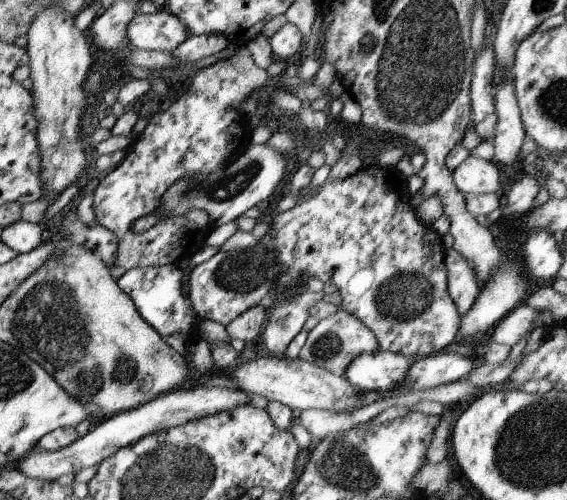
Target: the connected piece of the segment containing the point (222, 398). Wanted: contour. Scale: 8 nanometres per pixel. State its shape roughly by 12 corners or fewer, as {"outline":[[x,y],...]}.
{"outline":[[188,388],[102,420],[70,446],[30,450],[18,472],[54,482],[146,434],[248,404],[236,388]]}

